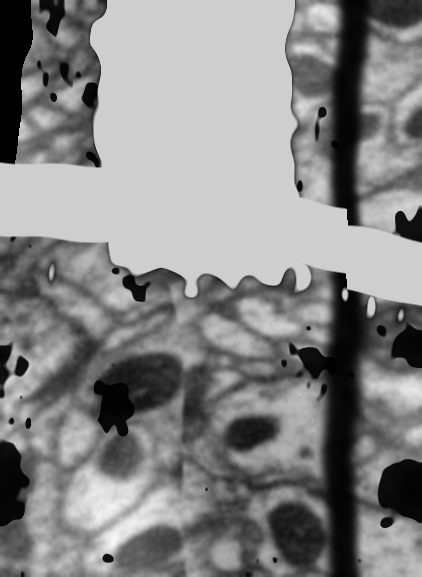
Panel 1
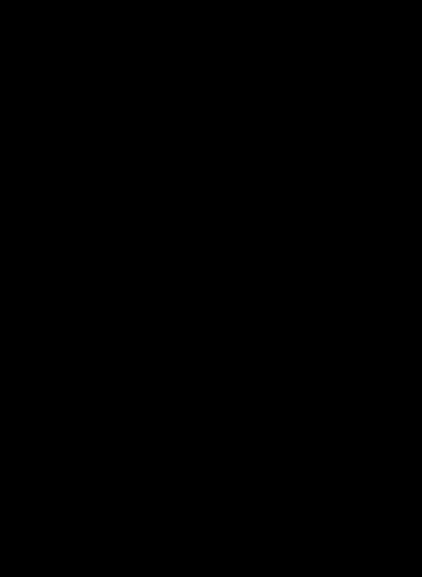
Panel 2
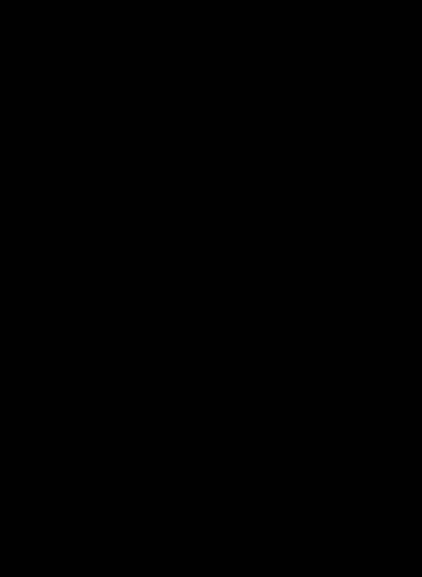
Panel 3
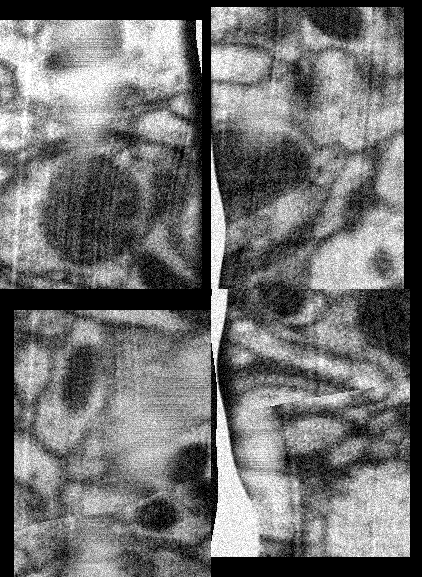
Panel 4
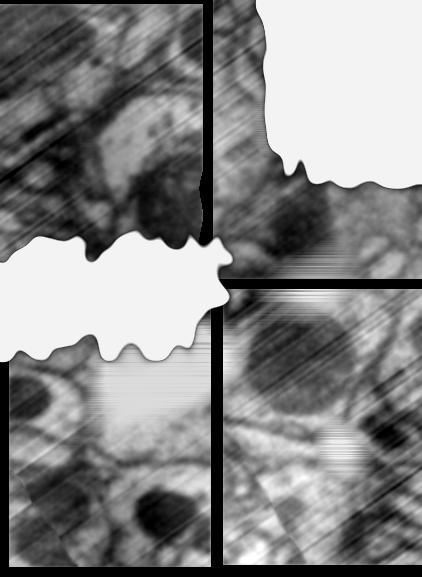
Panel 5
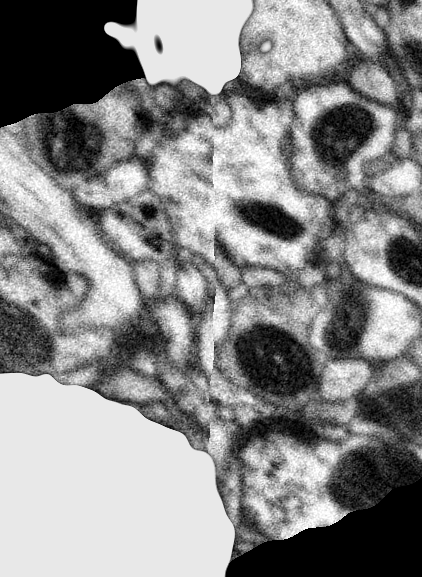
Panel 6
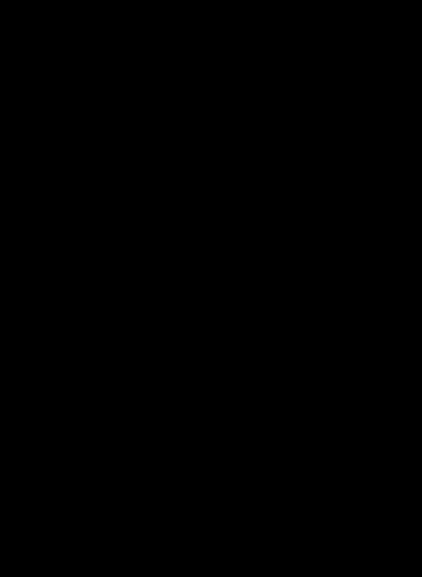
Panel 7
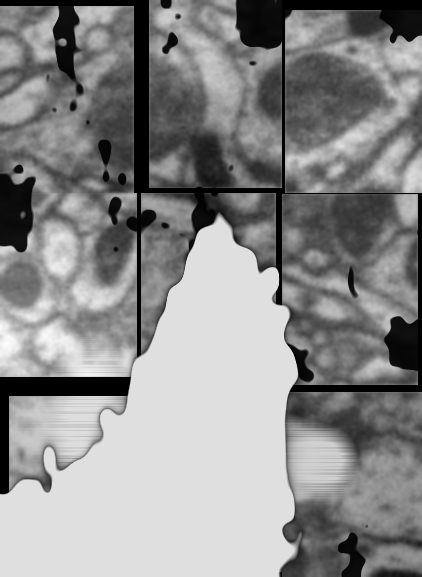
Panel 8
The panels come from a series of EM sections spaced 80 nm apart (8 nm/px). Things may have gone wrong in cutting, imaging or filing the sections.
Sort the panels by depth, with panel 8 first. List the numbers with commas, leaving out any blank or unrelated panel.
8, 4, 5, 1, 6

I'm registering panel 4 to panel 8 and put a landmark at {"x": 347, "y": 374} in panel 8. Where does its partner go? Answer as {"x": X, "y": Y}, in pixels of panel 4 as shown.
{"x": 338, "y": 411}

